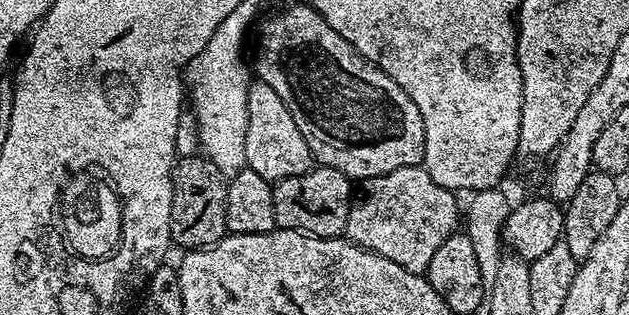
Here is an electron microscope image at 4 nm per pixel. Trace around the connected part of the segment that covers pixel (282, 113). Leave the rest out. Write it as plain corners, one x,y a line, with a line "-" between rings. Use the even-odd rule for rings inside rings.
262,80
252,81
247,97
245,160
246,169
257,172
257,176
272,184
289,176
301,176
313,165
309,144
305,144
301,128
297,128
293,116
289,116
285,100
281,100
281,96
277,96
277,92
273,92
273,88
269,88
269,84

